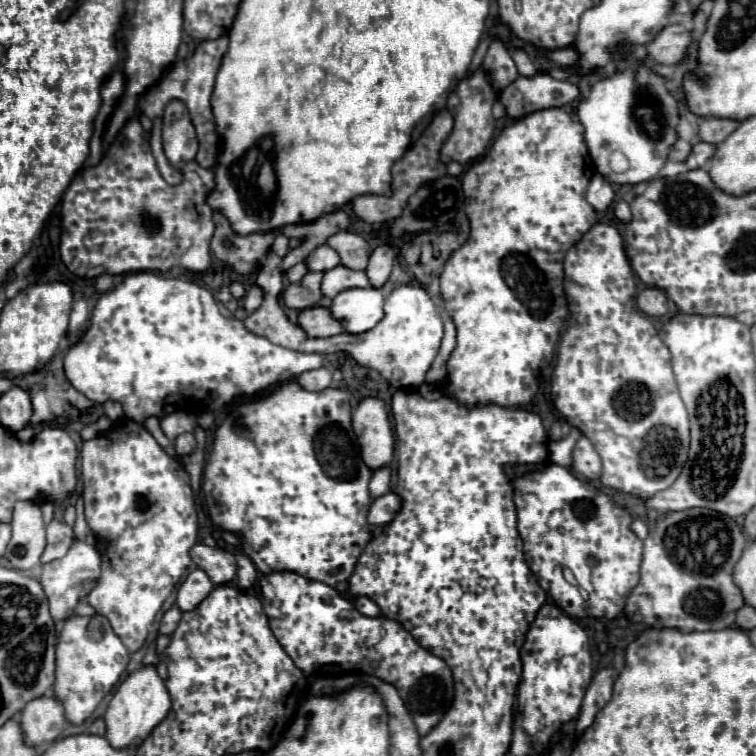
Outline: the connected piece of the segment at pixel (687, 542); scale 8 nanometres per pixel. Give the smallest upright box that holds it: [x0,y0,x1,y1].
[625,509,747,633]

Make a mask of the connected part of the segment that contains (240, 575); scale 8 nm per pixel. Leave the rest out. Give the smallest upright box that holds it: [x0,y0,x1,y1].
[237,555,255,589]

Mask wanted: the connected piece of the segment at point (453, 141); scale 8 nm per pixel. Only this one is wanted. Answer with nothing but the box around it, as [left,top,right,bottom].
[441,69,497,165]

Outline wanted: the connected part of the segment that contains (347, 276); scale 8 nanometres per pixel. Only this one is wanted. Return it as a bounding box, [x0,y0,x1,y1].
[321,265,367,299]

